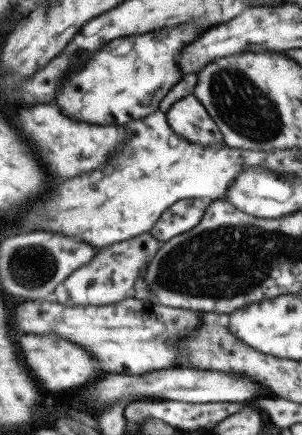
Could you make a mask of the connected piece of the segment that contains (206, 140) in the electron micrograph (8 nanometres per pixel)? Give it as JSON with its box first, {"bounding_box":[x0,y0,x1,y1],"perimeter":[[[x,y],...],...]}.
{"bounding_box":[165,94,222,146],"perimeter":[[[191,94],[176,100],[165,112],[171,130],[199,146],[222,144],[222,134],[204,106]]]}

